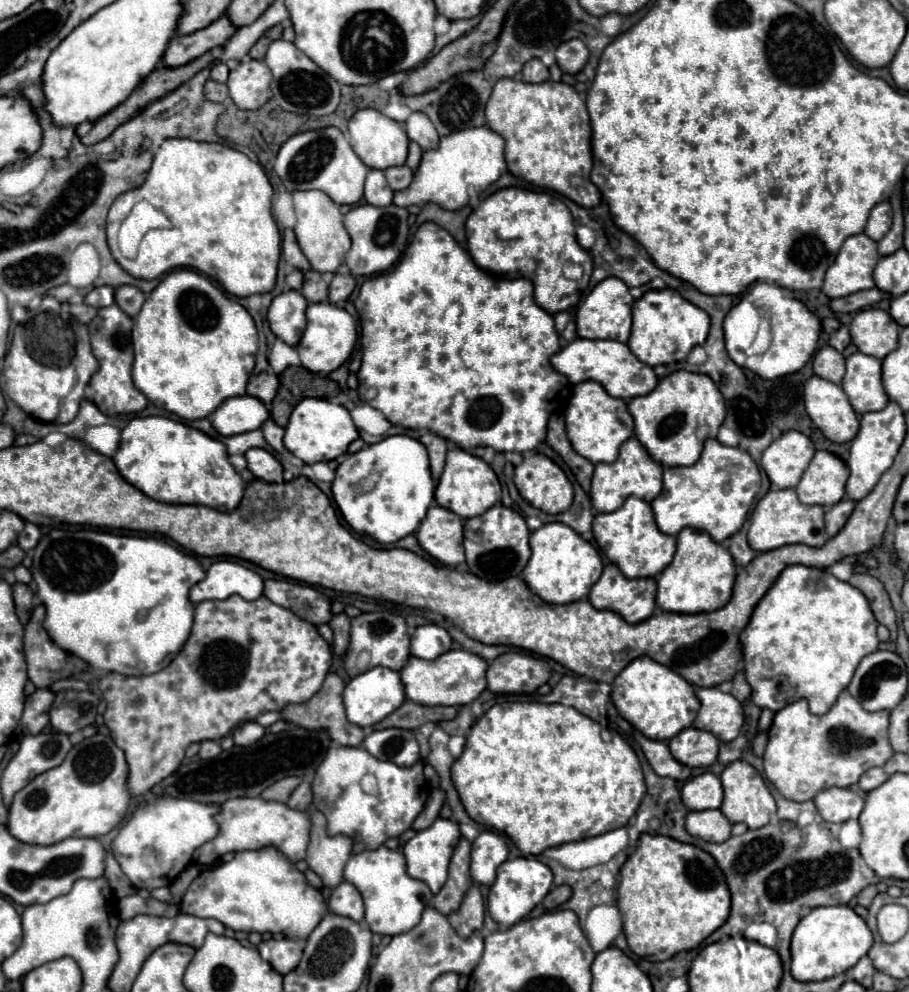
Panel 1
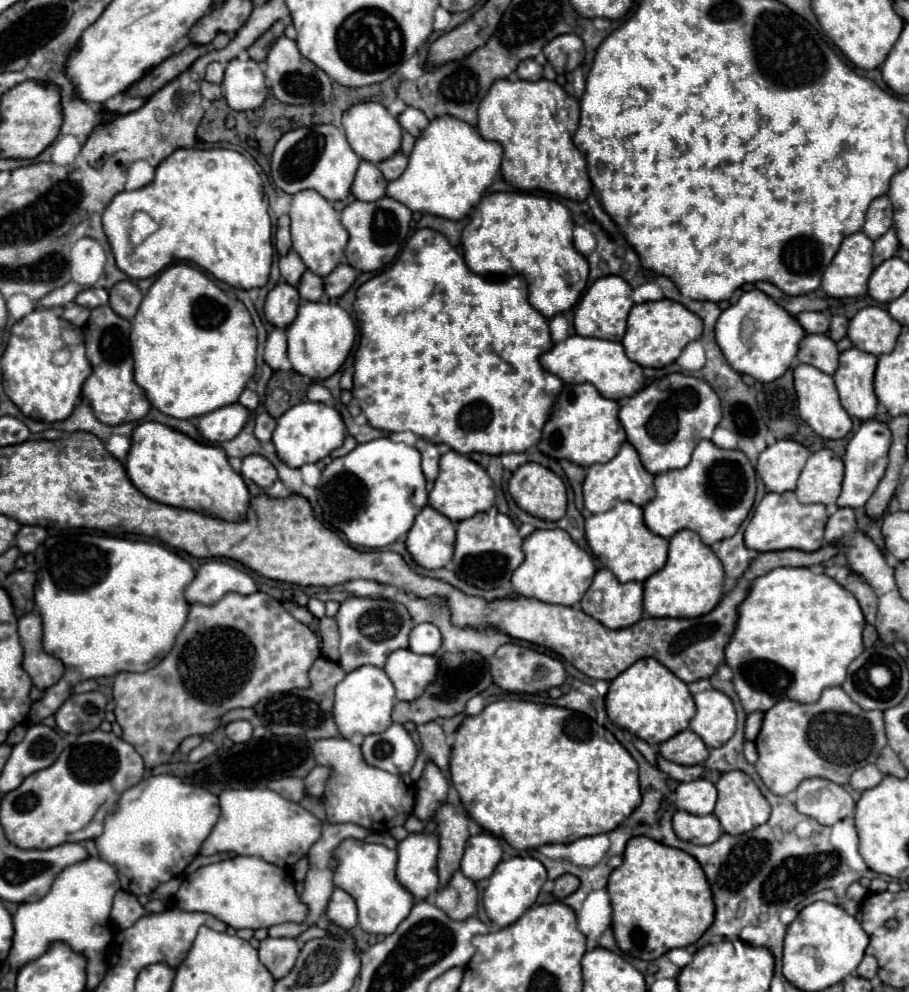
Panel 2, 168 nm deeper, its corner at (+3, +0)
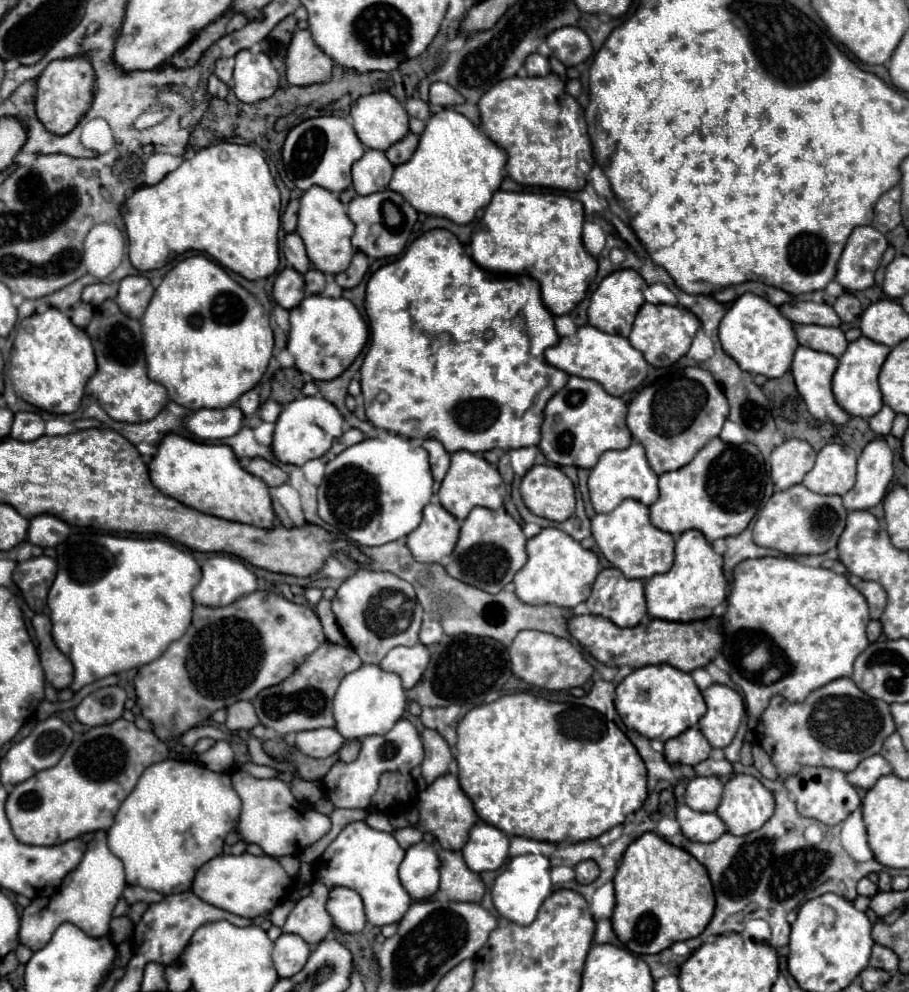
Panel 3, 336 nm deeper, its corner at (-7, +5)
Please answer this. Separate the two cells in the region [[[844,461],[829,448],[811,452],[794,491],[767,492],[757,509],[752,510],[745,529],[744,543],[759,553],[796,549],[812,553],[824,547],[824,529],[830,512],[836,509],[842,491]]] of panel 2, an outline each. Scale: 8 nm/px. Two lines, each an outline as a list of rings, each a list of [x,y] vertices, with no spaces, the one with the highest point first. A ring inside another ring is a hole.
[[[829,448],[811,452],[805,468],[797,480],[794,493],[803,504],[822,503],[829,512],[836,509],[842,491],[844,461]]]
[[[794,491],[785,493],[767,492],[757,509],[752,510],[749,525],[745,529],[744,543],[748,549],[759,553],[796,549],[812,553],[824,547],[824,529],[830,512],[822,503],[803,504]]]

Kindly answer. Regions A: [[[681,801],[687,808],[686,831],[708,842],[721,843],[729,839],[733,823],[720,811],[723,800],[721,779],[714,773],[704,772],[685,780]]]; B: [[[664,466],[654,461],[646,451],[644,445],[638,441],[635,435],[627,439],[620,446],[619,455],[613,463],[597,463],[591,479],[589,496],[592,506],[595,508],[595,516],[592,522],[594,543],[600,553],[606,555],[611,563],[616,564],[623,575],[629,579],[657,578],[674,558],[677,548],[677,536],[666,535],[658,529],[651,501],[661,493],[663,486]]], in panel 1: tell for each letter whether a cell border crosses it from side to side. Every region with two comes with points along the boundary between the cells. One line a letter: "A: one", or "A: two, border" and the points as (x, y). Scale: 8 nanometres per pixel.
A: two, border (719, 808), (703, 810), (688, 811)
B: two, border (650, 503), (637, 496), (630, 495), (614, 510), (596, 513)

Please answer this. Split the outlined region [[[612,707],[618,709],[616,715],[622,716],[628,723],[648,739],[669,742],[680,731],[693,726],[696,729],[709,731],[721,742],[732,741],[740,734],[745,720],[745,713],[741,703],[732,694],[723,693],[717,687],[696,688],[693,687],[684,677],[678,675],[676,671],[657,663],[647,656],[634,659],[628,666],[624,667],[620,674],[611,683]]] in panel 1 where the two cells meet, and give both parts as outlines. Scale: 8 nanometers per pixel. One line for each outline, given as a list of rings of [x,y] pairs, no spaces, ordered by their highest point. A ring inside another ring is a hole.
[[[647,656],[634,659],[624,667],[611,683],[612,707],[618,709],[616,715],[622,716],[628,723],[648,739],[669,742],[680,731],[693,726],[700,700],[693,687],[676,671],[657,663]]]
[[[717,687],[696,688],[695,692],[701,706],[693,727],[709,731],[721,742],[736,739],[745,720],[741,703]]]

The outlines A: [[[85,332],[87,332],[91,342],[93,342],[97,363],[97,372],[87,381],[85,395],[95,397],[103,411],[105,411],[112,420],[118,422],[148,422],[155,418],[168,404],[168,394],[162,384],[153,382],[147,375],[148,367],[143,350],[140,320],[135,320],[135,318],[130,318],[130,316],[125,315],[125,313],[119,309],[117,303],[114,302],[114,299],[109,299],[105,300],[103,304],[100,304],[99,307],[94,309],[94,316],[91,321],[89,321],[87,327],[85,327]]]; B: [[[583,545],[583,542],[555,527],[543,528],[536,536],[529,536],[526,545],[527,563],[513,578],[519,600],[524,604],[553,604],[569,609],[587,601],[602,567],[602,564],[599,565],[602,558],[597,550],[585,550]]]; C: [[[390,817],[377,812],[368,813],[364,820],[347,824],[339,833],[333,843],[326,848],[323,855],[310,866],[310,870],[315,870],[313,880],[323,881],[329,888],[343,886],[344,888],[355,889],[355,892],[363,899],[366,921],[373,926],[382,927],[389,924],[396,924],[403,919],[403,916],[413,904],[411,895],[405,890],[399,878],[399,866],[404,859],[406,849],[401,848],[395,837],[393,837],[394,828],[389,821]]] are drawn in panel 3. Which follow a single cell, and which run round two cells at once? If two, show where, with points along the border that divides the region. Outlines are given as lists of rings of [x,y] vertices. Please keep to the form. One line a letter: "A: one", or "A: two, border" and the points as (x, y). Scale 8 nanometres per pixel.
A: one
B: one
C: two, border (361, 821), (373, 828), (391, 833)

